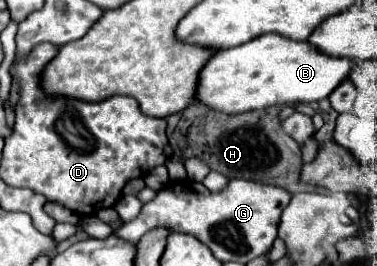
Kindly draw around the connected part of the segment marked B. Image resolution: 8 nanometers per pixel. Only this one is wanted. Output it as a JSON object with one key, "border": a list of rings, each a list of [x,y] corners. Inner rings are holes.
{"border":[[[269,33],[265,37],[257,37],[257,41],[249,41],[249,45],[237,45],[227,51],[217,51],[203,65],[197,81],[195,101],[209,109],[217,109],[221,113],[245,113],[255,109],[267,109],[273,105],[295,105],[295,103],[313,103],[331,95],[331,91],[349,75],[351,69],[349,59],[325,57],[317,49],[313,49],[307,41],[289,41],[281,35]]]}

